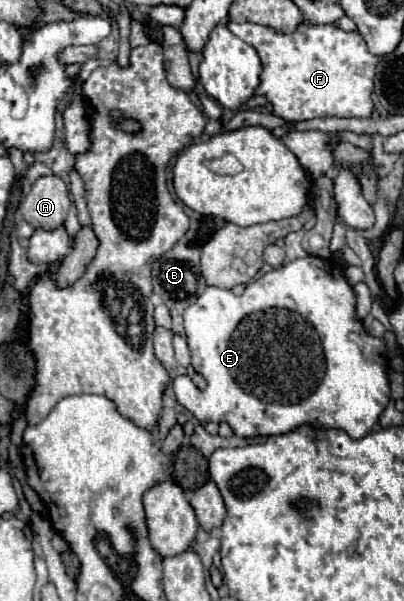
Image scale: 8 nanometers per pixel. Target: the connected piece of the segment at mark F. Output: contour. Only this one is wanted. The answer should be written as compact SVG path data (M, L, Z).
M229 22L229 30L251 44L259 54L263 68L259 76L261 84L253 94L265 96L273 106L273 114L285 120L281 128L275 128L277 138L289 134L295 122L311 120L315 116L369 118L373 114L375 106L371 92L379 56L369 54L359 32L345 32L337 24L311 26L305 22L287 34L253 22Z

